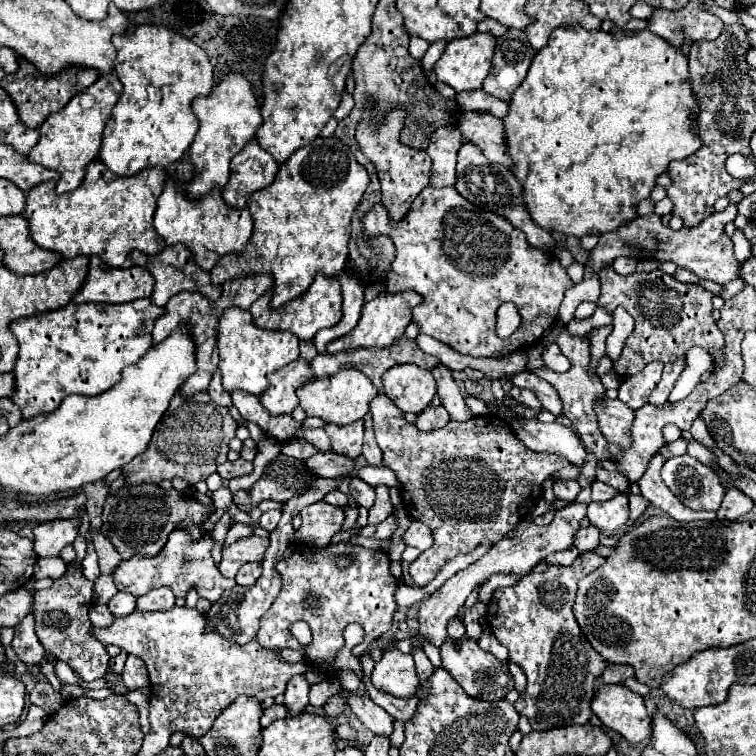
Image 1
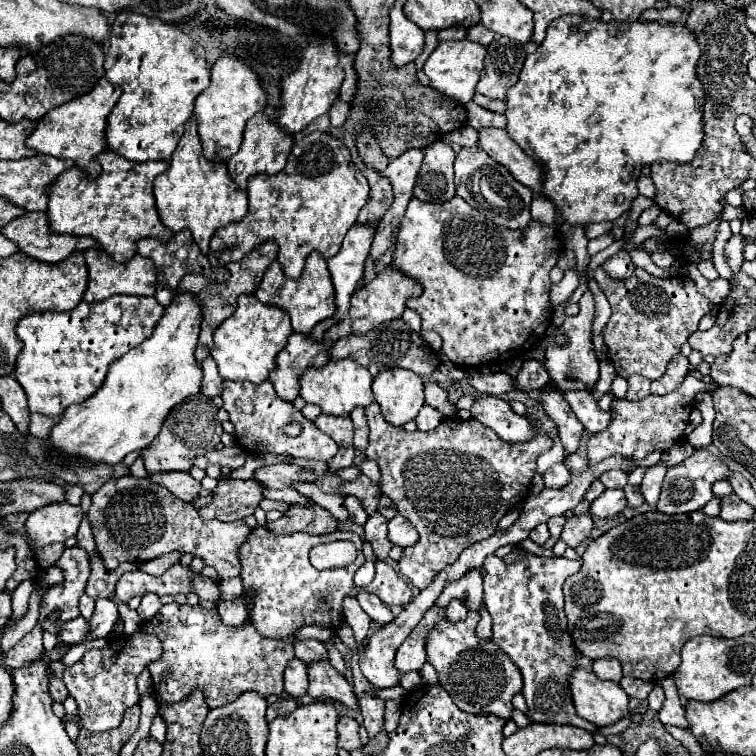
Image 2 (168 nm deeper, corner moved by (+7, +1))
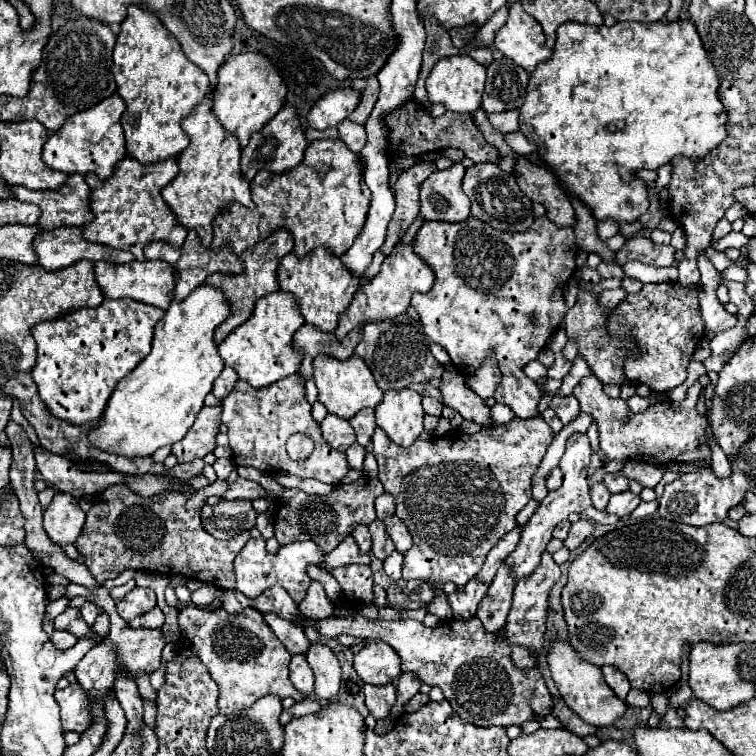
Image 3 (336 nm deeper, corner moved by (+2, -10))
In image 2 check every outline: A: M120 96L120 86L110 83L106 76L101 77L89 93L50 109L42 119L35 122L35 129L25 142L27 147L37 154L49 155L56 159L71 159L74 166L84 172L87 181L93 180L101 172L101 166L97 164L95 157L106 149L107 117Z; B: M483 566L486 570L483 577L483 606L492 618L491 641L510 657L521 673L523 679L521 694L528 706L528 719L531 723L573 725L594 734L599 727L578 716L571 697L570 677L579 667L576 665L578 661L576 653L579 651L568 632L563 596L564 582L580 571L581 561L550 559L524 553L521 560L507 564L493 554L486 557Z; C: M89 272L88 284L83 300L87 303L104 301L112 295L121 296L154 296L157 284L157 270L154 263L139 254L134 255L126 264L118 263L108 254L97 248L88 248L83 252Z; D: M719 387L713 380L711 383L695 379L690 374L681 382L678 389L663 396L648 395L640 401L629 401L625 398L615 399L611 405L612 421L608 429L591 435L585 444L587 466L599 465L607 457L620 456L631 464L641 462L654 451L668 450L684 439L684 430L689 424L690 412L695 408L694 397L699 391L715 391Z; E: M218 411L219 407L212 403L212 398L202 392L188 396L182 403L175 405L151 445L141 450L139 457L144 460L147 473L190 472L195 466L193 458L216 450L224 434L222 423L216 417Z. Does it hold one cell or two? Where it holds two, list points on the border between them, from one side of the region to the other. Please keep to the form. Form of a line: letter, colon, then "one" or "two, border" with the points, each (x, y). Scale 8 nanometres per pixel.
A: one
B: one
C: one
D: one
E: one

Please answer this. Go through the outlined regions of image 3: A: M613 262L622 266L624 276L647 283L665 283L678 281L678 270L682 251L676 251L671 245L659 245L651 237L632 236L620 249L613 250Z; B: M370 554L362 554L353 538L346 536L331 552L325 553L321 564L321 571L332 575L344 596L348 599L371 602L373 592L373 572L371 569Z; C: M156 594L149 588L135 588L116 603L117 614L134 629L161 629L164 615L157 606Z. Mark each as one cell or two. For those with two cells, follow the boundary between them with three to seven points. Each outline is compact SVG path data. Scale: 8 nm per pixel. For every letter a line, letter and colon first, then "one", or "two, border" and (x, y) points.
A: two, border (675, 250), (674, 261), (669, 266), (629, 260), (622, 267)
B: two, border (370, 567), (363, 563), (353, 562), (338, 565), (331, 568), (328, 572)
C: two, border (156, 606), (137, 615), (128, 623)

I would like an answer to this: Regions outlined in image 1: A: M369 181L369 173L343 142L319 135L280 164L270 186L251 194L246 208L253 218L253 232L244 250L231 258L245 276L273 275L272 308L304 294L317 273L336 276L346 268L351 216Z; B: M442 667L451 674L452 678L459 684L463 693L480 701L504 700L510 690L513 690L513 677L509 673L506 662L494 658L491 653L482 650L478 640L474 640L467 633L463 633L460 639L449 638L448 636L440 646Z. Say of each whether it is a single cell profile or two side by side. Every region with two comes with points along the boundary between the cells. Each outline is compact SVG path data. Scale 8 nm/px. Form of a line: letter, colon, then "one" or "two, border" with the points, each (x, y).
A: one
B: one

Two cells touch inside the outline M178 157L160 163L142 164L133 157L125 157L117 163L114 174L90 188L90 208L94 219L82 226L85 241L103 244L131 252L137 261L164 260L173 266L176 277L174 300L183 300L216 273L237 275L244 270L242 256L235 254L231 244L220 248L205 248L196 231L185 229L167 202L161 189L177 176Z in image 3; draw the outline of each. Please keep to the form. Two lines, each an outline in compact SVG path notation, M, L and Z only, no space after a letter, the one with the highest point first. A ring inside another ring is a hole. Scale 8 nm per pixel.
M125 157L117 163L114 174L90 188L90 208L94 219L82 226L85 241L103 244L131 252L137 261L145 260L144 248L149 242L162 241L172 248L181 248L188 231L163 200L161 189L177 176L178 157L160 163L142 164L133 157Z
M189 230L185 242L181 248L172 248L168 243L162 241L152 241L145 245L144 256L146 260L164 260L173 266L176 277L176 288L174 300L183 300L197 289L197 286L205 283L208 276L216 273L237 275L244 270L242 256L235 254L231 249L231 244L225 244L220 248L205 248L199 239L196 231Z

